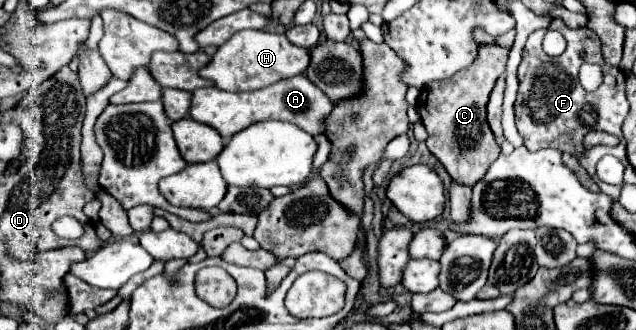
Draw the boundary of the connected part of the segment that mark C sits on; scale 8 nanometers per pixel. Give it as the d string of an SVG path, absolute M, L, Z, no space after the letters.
M487 44L481 46L479 50L485 50L485 60L483 58L475 60L467 70L459 70L459 74L455 74L449 80L429 82L417 100L417 112L421 104L429 114L421 116L421 122L429 132L429 138L425 142L429 152L445 166L445 170L455 182L469 186L473 186L479 178L483 178L487 166L491 166L491 162L501 152L487 124L485 104L497 78L505 72L509 56L509 50L499 44Z

